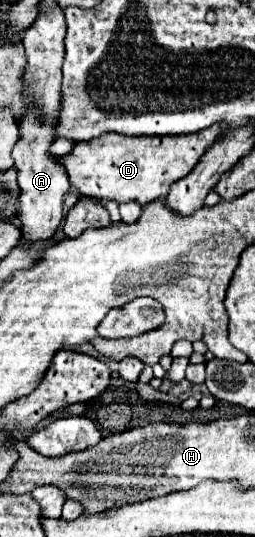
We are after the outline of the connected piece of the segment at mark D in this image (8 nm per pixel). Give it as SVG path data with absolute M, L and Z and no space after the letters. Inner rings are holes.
M212 125L210 129L192 135L128 137L120 133L104 133L96 139L78 143L72 153L60 159L60 163L80 197L94 197L100 201L114 199L118 203L138 201L140 205L146 205L166 197L172 183L186 177L194 169L202 153L218 139L220 133L222 125Z

